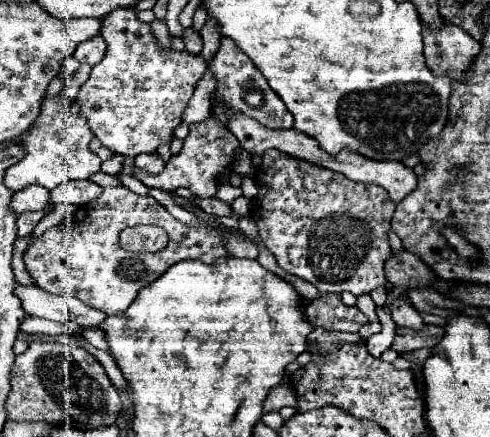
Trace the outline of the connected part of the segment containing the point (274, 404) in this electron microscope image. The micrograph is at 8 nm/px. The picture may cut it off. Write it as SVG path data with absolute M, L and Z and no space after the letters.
M280 383L280 385L270 389L270 393L266 397L266 411L280 411L286 405L296 407L298 405L298 397L296 397L294 389L288 383Z

